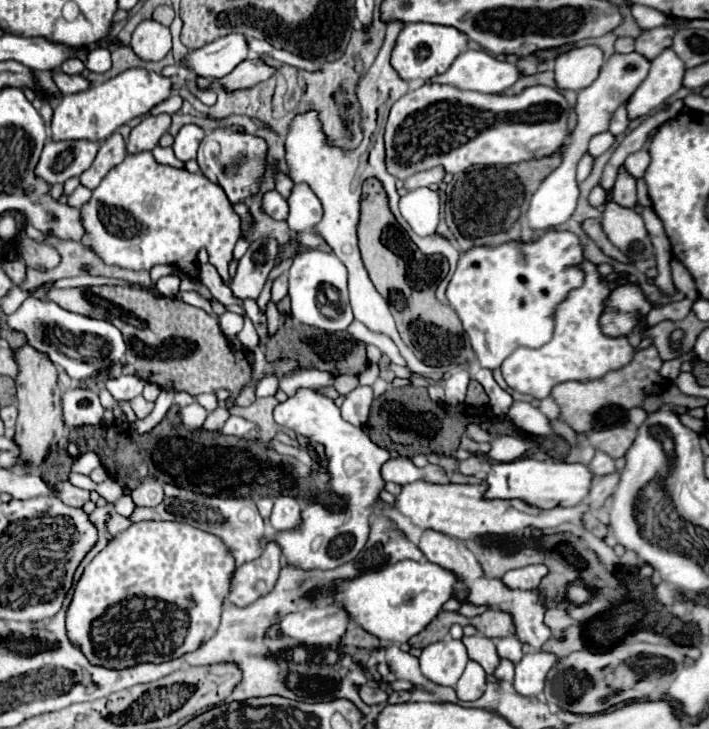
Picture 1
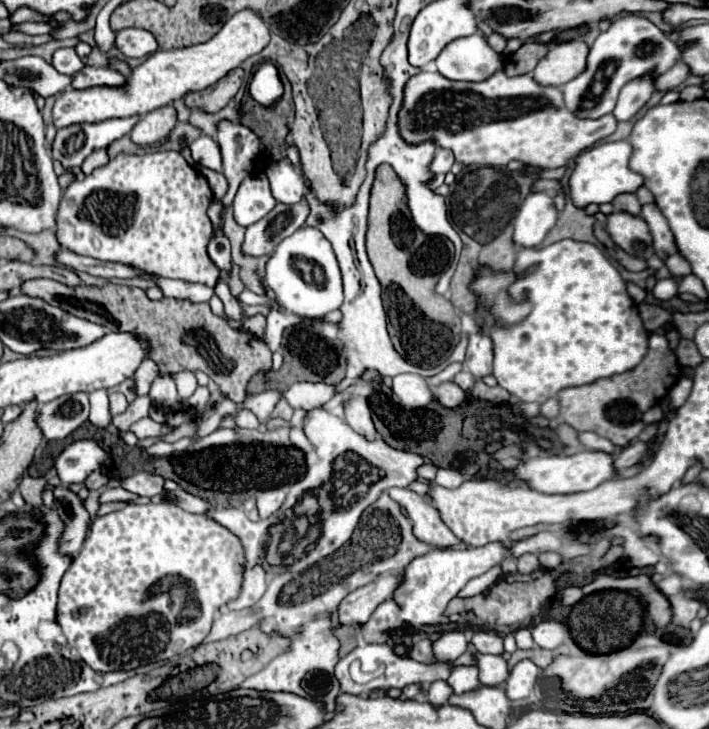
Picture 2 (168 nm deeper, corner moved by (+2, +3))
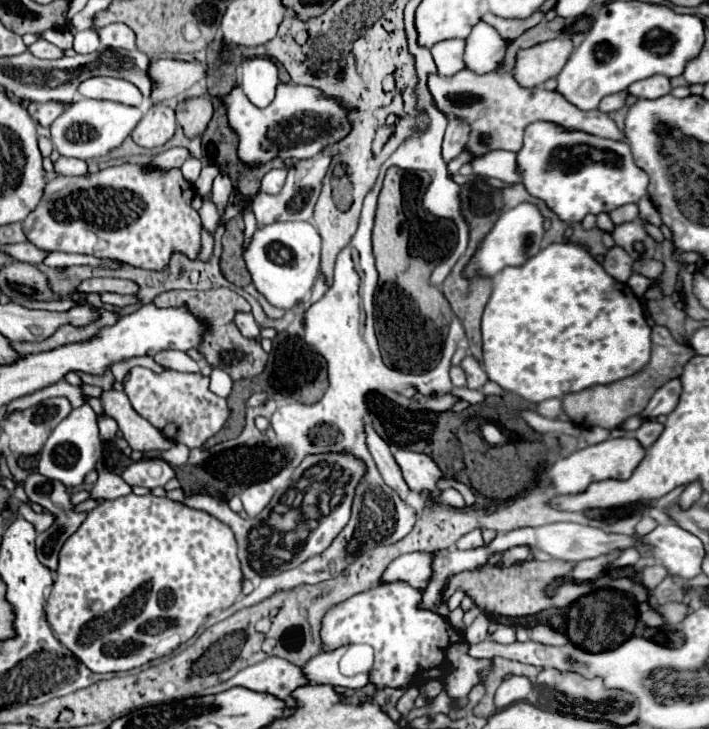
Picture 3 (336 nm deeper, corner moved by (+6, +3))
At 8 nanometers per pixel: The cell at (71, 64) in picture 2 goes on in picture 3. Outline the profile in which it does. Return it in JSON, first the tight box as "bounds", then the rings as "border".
{"bounds":[29,41,65,59],"border":[[[37,41],[37,43],[33,43],[33,45],[29,47],[29,51],[31,51],[35,57],[39,57],[39,59],[57,59],[57,57],[63,57],[63,55],[65,55],[59,47],[55,47],[55,45],[47,43],[47,41]]]}

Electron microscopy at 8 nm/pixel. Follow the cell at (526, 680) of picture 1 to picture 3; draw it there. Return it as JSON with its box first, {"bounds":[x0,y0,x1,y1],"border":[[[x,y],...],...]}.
{"bounds":[495,675,531,709],"border":[[[513,675],[503,679],[503,683],[499,685],[497,693],[495,693],[495,705],[499,709],[505,709],[517,701],[523,701],[531,691],[531,681],[523,675]]]}

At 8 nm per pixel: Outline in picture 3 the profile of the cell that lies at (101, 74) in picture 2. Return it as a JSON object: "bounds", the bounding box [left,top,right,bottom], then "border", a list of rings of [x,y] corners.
{"bounds":[79,77,143,107],"border":[[[91,77],[89,81],[83,81],[79,85],[79,95],[99,101],[117,101],[133,107],[139,107],[143,101],[141,91],[133,83],[115,77]]]}

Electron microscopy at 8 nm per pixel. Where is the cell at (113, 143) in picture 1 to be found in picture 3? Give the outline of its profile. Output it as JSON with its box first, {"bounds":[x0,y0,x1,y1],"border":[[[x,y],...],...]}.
{"bounds":[55,157,87,175],"border":[[[59,157],[59,161],[55,163],[55,173],[59,173],[59,175],[85,175],[87,163],[81,159]]]}

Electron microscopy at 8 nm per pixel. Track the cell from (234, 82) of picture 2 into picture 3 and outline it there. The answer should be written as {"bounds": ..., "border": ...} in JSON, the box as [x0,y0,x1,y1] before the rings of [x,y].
{"bounds":[175,93,213,137],"border":[[[207,93],[189,97],[175,107],[175,113],[177,113],[177,123],[183,127],[187,137],[201,135],[213,117],[211,97]]]}

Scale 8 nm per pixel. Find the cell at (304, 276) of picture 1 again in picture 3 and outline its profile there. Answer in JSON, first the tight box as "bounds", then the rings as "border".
{"bounds":[243,221,321,311],"border":[[[307,221],[273,223],[255,231],[251,247],[243,251],[243,259],[257,291],[263,293],[271,305],[287,311],[303,303],[303,297],[313,289],[321,269],[321,237]]]}

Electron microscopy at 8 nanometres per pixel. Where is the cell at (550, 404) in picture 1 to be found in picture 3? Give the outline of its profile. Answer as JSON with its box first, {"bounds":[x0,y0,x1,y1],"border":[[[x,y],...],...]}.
{"bounds":[535,399,561,419],"border":[[[547,399],[547,401],[541,401],[535,411],[543,417],[549,417],[549,419],[555,419],[559,413],[561,413],[561,399]]]}

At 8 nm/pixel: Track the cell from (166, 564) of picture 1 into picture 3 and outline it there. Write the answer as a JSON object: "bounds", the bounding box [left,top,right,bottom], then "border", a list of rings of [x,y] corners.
{"bounds":[47,493,243,673],"border":[[[133,493],[119,497],[115,501],[103,501],[97,509],[93,509],[87,519],[81,523],[77,533],[73,533],[61,553],[59,553],[59,567],[57,567],[57,579],[53,583],[53,591],[47,601],[47,619],[59,641],[73,653],[77,655],[93,673],[119,673],[119,671],[129,671],[135,667],[141,667],[153,659],[161,659],[165,655],[171,655],[179,645],[187,643],[197,629],[203,625],[207,615],[215,609],[227,609],[231,607],[239,595],[241,595],[241,583],[243,583],[243,573],[237,557],[237,541],[233,537],[233,531],[211,517],[209,513],[191,509],[183,503],[175,503],[167,497],[155,497],[155,495],[145,495],[137,497]]]}

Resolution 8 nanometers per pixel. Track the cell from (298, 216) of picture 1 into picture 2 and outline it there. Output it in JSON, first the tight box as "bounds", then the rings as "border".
{"bounds":[265,161,305,205],"border":[[[277,161],[271,163],[265,171],[269,185],[271,185],[271,193],[279,203],[287,203],[293,205],[293,201],[301,201],[301,197],[305,195],[305,183],[303,177],[299,175],[297,169],[293,169],[287,161]]]}

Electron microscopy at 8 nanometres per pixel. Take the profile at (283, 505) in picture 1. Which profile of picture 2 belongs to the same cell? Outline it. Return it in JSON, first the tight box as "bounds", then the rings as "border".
{"bounds":[255,489,285,519],"border":[[[259,489],[259,491],[255,491],[255,499],[257,499],[257,507],[259,507],[259,517],[267,519],[283,505],[285,493],[283,493],[283,489]]]}

